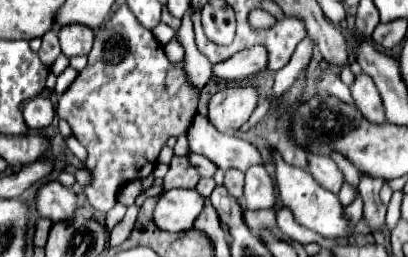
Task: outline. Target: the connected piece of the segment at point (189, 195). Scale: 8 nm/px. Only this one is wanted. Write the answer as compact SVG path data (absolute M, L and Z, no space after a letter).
M174 188L160 196L156 210L154 210L154 222L158 228L168 232L188 232L194 228L194 220L204 208L204 196L196 190L184 190Z

